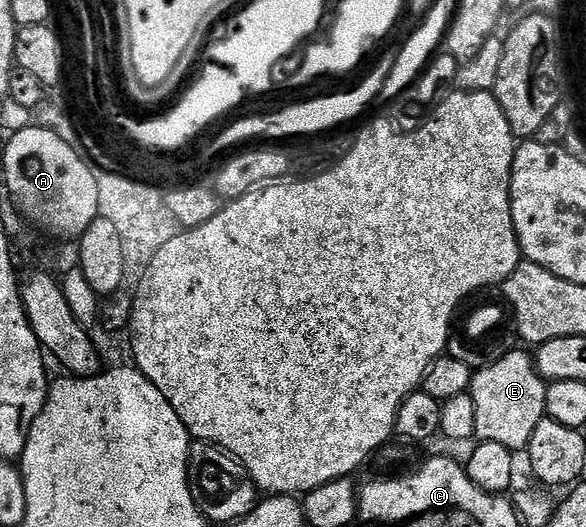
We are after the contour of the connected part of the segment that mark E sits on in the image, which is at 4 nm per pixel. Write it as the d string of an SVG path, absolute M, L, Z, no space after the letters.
M502 352L497 360L479 368L473 374L471 392L475 403L475 431L477 441L503 443L514 451L528 446L535 427L546 420L545 391L547 382L537 373L534 358L525 353Z

